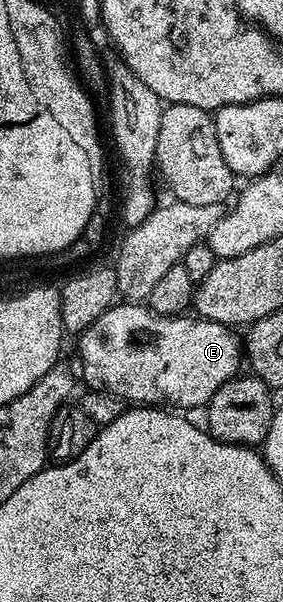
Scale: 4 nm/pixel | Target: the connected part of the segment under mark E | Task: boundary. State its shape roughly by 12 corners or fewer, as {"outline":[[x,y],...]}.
{"outline":[[119,302],[78,339],[86,387],[205,408],[239,374],[223,323]]}

